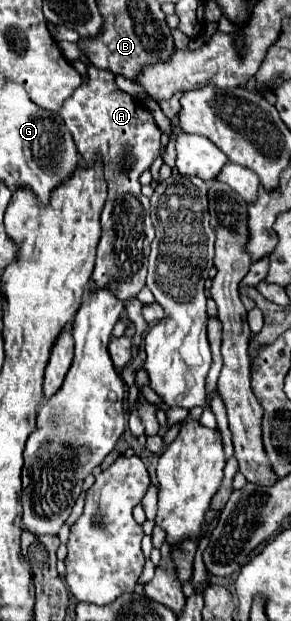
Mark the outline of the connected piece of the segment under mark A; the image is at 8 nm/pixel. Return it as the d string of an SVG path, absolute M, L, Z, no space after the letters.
M88 65L88 83L82 83L62 105L60 109L62 119L66 121L66 127L72 131L74 141L78 145L80 157L86 163L94 163L96 157L102 159L104 177L108 181L108 199L102 211L102 237L96 251L96 265L92 271L92 283L90 289L102 289L108 287L122 303L136 297L140 289L146 285L146 257L150 255L150 243L154 239L154 225L150 219L150 201L140 193L140 175L144 169L152 165L152 161L160 155L160 129L156 127L152 115L128 93L120 91L114 83L114 73L106 69L96 69Z

